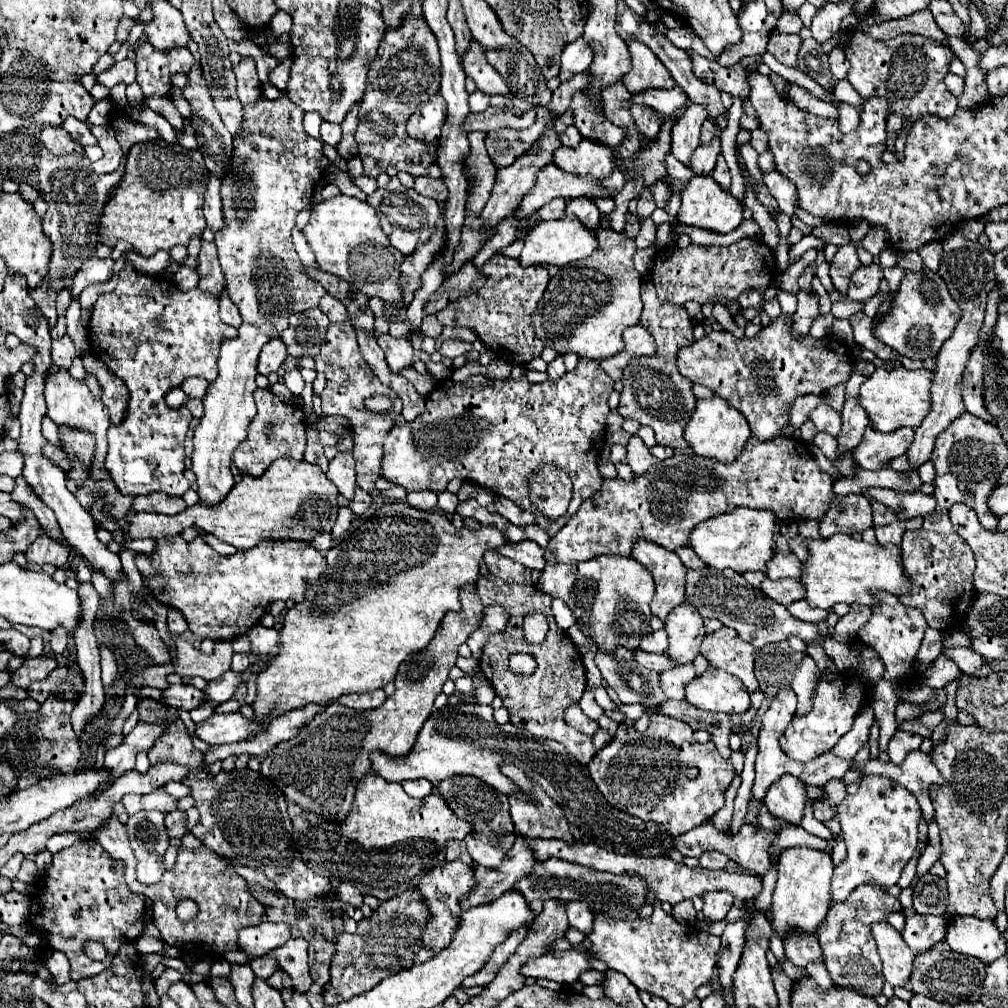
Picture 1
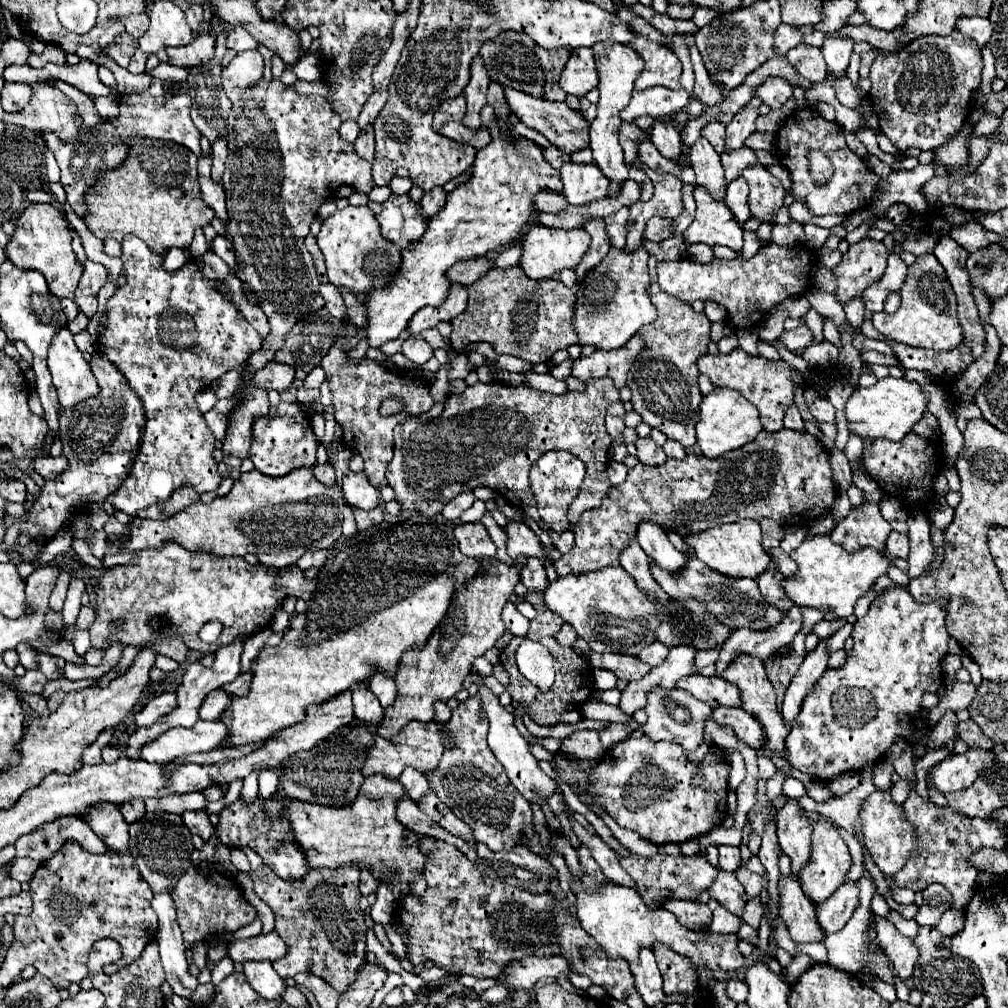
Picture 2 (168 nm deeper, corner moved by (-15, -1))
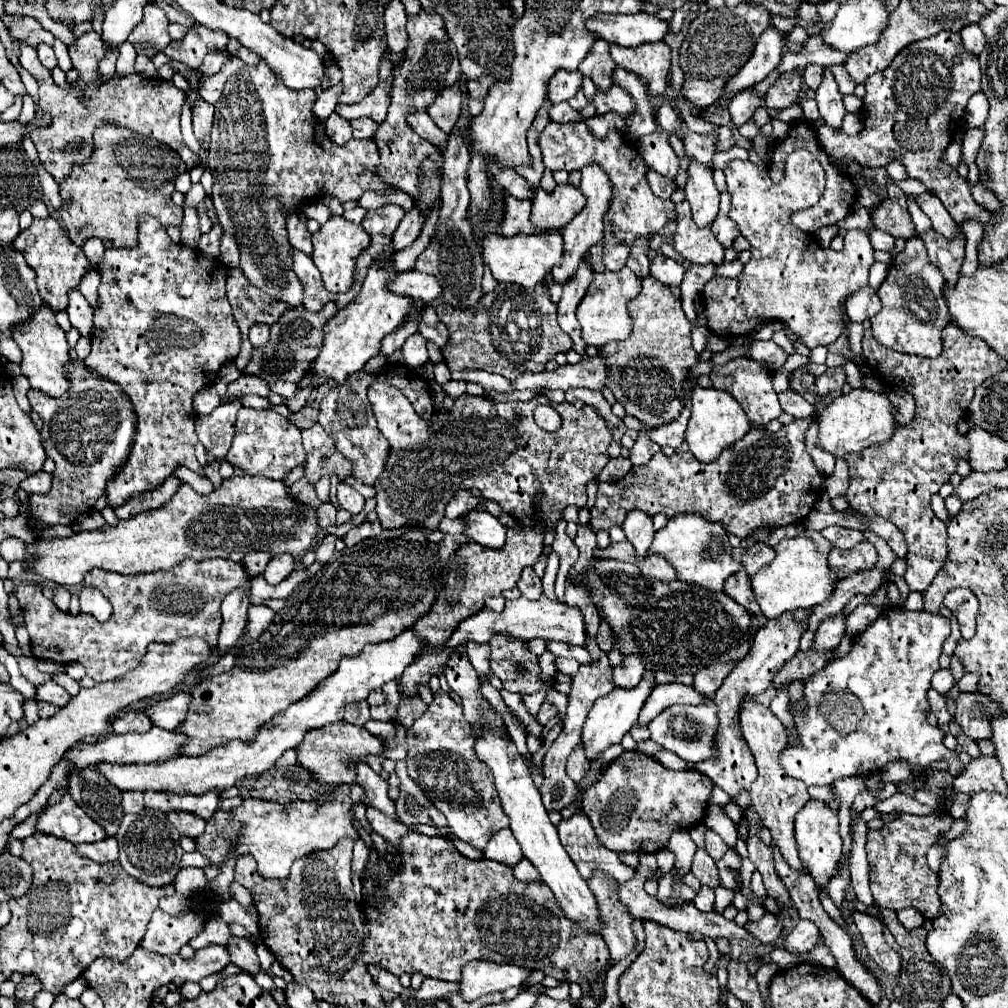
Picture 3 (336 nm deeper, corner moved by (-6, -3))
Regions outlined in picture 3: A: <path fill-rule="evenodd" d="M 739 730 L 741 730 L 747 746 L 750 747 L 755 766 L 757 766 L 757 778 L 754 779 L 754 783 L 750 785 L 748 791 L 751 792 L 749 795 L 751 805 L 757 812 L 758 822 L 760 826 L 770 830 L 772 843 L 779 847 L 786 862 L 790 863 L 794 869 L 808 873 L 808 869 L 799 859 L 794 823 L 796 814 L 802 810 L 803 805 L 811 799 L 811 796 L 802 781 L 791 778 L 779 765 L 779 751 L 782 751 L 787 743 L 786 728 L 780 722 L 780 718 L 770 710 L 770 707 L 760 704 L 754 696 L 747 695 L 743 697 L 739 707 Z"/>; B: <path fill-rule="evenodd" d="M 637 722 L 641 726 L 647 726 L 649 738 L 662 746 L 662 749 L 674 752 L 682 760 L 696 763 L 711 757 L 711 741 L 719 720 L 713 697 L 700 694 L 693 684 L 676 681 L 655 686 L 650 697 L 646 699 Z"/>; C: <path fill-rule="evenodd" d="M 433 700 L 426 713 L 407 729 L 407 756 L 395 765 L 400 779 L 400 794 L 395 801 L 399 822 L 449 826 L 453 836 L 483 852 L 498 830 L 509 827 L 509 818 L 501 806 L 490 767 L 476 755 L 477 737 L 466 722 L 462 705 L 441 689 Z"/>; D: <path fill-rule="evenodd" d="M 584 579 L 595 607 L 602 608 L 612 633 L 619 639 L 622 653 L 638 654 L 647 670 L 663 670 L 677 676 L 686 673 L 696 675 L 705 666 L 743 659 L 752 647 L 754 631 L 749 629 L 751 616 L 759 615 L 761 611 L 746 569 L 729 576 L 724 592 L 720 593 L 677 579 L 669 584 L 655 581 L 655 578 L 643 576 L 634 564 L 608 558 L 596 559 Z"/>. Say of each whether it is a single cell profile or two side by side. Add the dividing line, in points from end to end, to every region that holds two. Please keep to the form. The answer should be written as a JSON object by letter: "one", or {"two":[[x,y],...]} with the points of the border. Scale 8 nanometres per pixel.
{"A":"one","B":{"two":[[712,701],[700,704],[674,703],[668,705],[647,725]]},"C":{"two":[[405,760],[407,775],[445,817],[447,825]]},"D":{"two":[[723,592],[738,602],[753,614]]}}

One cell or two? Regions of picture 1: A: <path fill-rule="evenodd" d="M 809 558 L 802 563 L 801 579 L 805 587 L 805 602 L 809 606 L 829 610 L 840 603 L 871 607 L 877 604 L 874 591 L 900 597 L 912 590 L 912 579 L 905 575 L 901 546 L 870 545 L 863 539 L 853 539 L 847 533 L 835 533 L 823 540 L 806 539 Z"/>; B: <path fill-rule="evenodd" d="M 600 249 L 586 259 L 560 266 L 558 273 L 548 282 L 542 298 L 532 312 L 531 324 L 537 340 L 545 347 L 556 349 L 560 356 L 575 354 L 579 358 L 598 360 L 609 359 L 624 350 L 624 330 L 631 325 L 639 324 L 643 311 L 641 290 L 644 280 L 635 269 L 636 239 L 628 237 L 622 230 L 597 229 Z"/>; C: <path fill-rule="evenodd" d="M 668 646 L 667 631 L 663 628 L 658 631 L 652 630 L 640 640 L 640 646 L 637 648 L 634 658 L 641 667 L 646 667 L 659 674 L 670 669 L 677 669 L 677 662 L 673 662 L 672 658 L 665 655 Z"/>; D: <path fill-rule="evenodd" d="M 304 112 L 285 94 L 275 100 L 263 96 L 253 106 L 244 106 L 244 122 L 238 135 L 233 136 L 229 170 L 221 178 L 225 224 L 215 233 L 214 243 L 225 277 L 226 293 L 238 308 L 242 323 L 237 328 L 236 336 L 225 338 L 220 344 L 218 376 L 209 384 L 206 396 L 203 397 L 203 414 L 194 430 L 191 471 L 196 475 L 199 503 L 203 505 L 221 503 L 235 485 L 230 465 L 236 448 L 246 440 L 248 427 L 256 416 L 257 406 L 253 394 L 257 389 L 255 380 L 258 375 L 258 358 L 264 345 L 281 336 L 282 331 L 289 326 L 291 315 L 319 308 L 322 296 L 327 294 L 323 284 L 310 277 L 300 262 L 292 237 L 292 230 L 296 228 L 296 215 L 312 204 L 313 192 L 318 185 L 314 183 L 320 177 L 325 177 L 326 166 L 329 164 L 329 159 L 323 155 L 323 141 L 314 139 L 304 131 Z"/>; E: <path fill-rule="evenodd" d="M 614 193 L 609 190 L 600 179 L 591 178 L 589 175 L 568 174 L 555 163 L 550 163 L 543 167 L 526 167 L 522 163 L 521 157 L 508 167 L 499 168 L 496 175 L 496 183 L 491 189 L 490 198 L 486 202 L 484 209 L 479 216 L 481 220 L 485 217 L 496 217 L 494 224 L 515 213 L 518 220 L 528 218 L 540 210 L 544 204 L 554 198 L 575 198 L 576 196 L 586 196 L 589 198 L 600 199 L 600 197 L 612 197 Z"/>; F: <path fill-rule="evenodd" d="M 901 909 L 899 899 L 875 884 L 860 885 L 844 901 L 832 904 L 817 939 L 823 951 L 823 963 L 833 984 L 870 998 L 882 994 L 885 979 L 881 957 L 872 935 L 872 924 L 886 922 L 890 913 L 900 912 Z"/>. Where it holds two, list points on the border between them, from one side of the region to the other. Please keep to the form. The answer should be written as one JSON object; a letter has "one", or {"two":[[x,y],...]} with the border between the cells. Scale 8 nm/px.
{"A":"one","B":"one","C":{"two":[[639,648],[647,652],[664,653]]},"D":"one","E":{"two":[[542,167],[536,174],[535,182],[531,189],[516,205],[515,213]]},"F":"one"}

